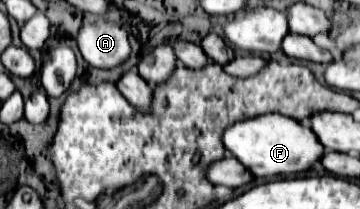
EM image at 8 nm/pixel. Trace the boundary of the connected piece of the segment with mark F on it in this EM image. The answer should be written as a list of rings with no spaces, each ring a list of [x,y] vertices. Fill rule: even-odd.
[[[264,113],[260,117],[250,117],[228,125],[222,133],[222,143],[254,177],[276,177],[306,171],[324,153],[324,147],[316,141],[310,127],[304,127],[296,119],[280,113]]]

